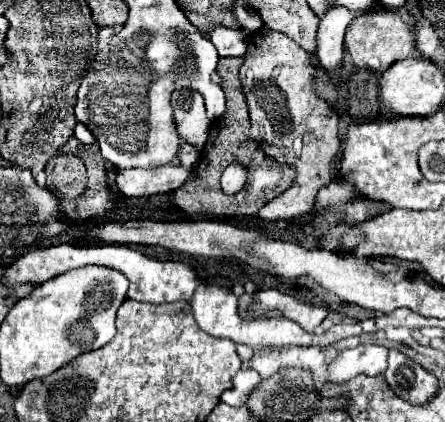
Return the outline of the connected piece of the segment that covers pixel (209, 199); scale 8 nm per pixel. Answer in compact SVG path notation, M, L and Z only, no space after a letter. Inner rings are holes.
M222 57L218 63L218 73L222 79L222 89L226 93L226 111L212 123L212 135L208 137L208 145L200 153L200 161L196 165L196 173L192 171L186 183L174 191L174 205L180 207L186 215L208 215L208 217L248 217L258 213L262 205L284 193L294 181L294 169L290 165L280 165L268 159L252 141L248 139L248 105L242 93L238 69L242 65L242 57ZM230 163L242 163L248 171L248 179L244 187L236 195L226 195L220 187L220 175Z

